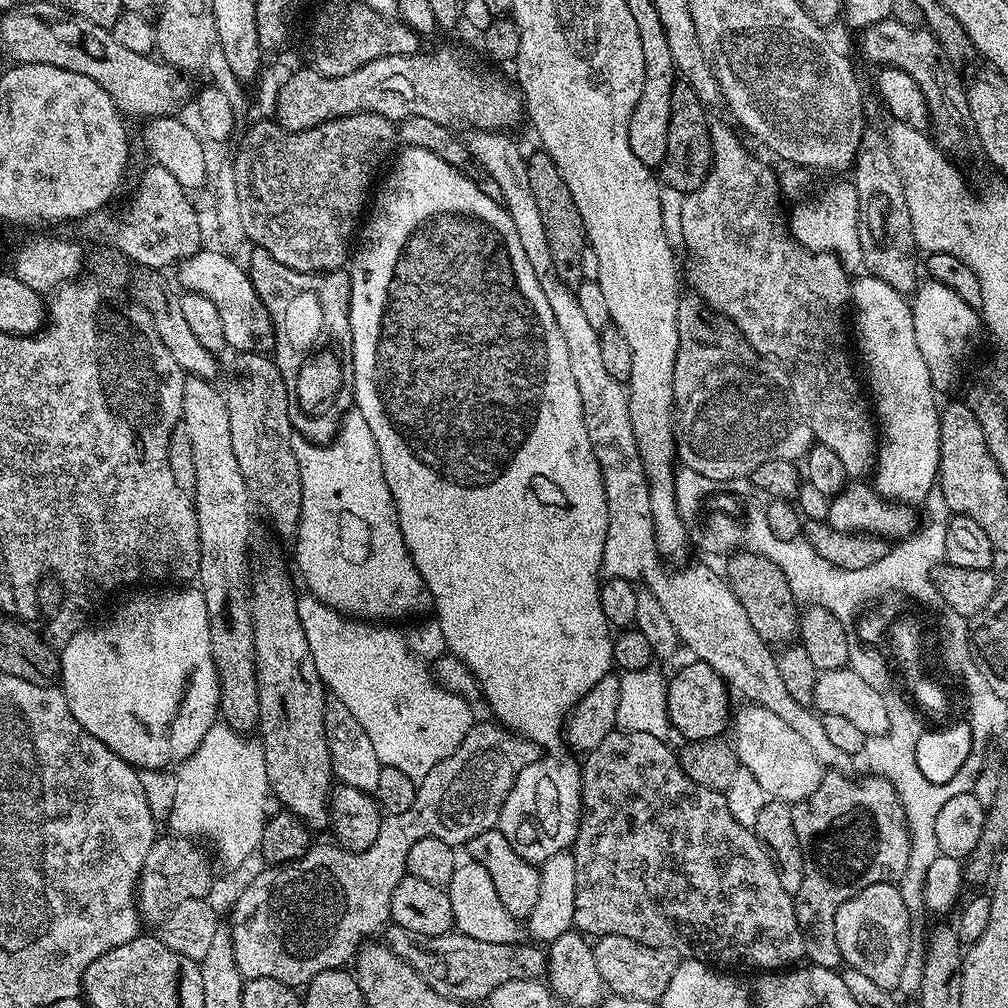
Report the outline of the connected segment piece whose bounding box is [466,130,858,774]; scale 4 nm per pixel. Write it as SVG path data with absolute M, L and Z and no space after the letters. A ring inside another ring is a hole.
M476 130L471 133L472 137L467 137L466 143L468 146L468 151L470 153L471 159L474 161L477 160L479 167L492 175L494 182L498 182L499 188L502 190L503 205L506 211L510 214L510 222L514 222L514 231L518 234L518 239L522 242L522 250L526 253L526 258L530 258L530 266L534 266L534 274L538 278L538 286L542 286L542 290L546 294L546 298L550 302L550 310L554 310L554 322L558 322L558 330L562 330L562 338L566 338L566 351L570 353L570 370L574 370L574 383L578 385L578 394L582 394L582 418L586 422L586 434L590 434L590 446L594 450L594 458L598 458L598 466L602 470L602 482L604 483L604 489L606 490L606 498L608 499L608 525L606 526L606 546L604 547L604 553L602 554L602 572L605 577L617 576L618 578L626 578L633 582L639 581L639 576L641 576L643 587L648 588L654 594L654 597L658 598L659 605L662 606L662 610L666 610L666 615L670 618L670 623L674 626L674 630L677 631L679 636L679 643L689 648L693 653L691 654L695 659L706 662L710 666L714 666L714 670L718 670L718 674L721 678L724 679L724 683L728 685L729 689L741 692L745 697L745 701L760 704L766 710L770 710L773 714L778 714L778 718L782 718L782 722L786 722L786 726L790 726L796 731L796 733L802 737L802 742L806 742L806 746L810 746L810 754L814 754L814 758L818 758L818 762L825 769L831 770L833 772L842 772L845 774L855 773L856 763L858 763L857 757L846 754L846 750L839 749L838 746L834 746L830 742L830 737L827 736L825 728L822 726L822 719L811 707L799 704L794 702L794 698L790 696L789 691L786 690L786 685L782 683L781 676L778 675L778 666L776 665L776 656L774 655L773 649L765 642L762 638L758 638L758 630L754 630L754 626L750 626L750 618L746 618L746 610L742 610L742 602L738 602L736 595L732 593L732 585L728 583L727 579L723 575L720 576L712 568L707 568L704 564L692 564L689 568L680 568L677 572L671 572L667 568L665 561L660 555L658 546L656 545L656 526L652 523L652 510L650 508L650 490L648 489L648 479L644 473L644 463L640 457L640 451L638 450L638 442L634 438L634 426L630 426L630 406L628 405L628 394L625 388L625 385L613 378L608 371L606 371L605 364L602 363L602 346L600 345L600 332L594 326L590 326L590 322L586 319L582 306L578 306L578 298L576 297L575 291L569 285L564 284L556 273L556 268L554 267L554 254L550 254L550 238L546 238L546 225L542 222L542 213L538 210L538 202L534 199L534 193L530 190L530 178L526 175L526 166L528 165L525 153L520 153L520 148L511 140L511 135L505 134L504 132L485 132L483 130Z

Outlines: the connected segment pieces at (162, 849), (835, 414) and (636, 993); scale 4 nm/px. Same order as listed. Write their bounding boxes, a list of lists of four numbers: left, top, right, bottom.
[[137,834,210,923],[682,123,878,481],[591,934,678,1002]]

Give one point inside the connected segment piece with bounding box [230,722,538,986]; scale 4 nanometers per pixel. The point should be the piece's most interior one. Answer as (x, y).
(292, 921)

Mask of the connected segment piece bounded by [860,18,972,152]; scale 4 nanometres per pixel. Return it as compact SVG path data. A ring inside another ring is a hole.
M891 18L883 20L880 23L874 23L870 27L863 29L861 36L860 48L863 54L872 63L876 64L875 66L903 70L914 81L918 82L918 88L922 90L923 97L926 98L929 127L936 146L945 152L958 149L966 140L966 129L969 131L972 126L969 118L967 87L964 82L960 82L960 76L954 66L955 61L953 57L946 54L940 40L926 28L904 26Z

